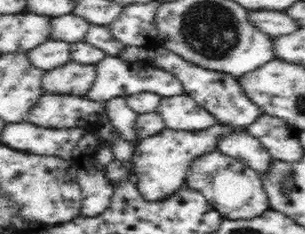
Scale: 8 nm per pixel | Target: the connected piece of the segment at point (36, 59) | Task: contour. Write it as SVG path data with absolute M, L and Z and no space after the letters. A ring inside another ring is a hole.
M49 39L35 49L31 49L27 54L35 66L41 67L45 71L63 67L72 62L71 43L63 40Z

